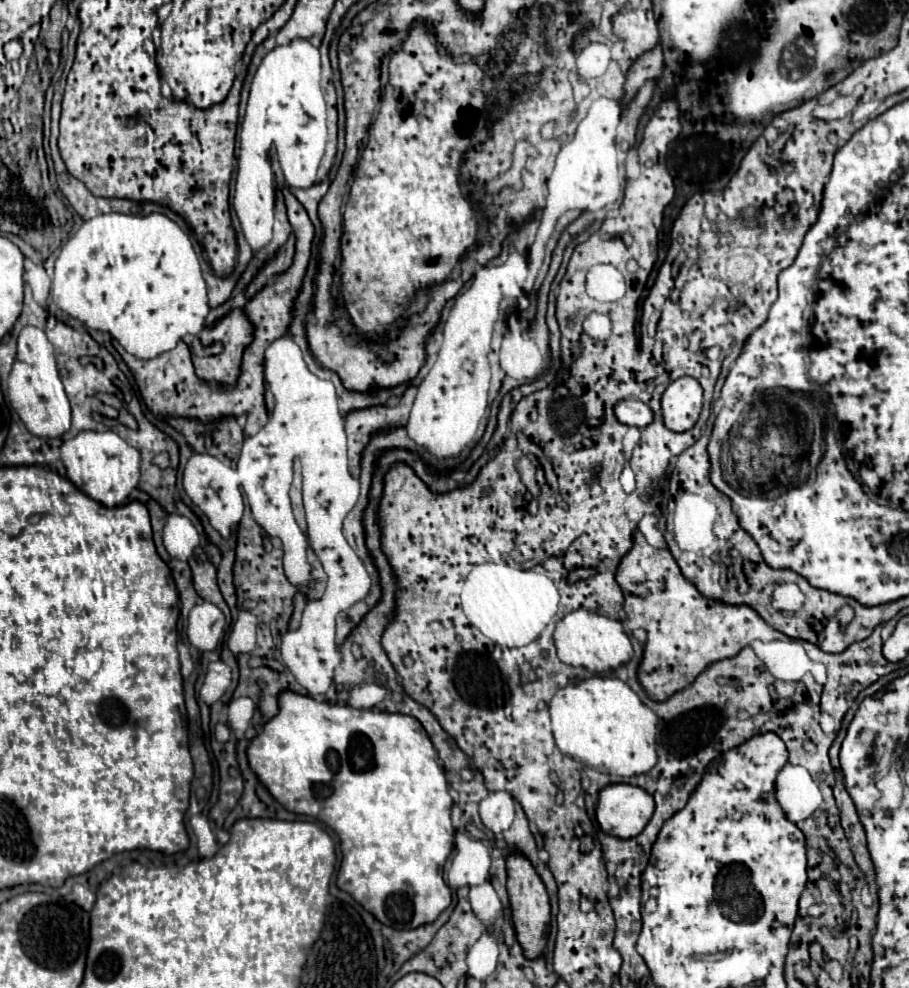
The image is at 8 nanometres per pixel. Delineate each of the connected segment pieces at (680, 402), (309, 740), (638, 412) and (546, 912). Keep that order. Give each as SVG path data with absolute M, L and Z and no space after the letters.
M692 376L674 380L662 394L662 420L672 432L690 430L702 410L702 386Z
M284 690L280 694L280 714L272 718L272 722L266 722L262 732L250 742L248 750L248 762L258 780L268 788L268 792L278 800L286 810L296 812L296 814L306 814L312 816L320 822L324 822L328 828L332 828L340 840L340 850L342 850L342 862L336 878L336 886L344 892L348 892L358 904L364 906L376 920L382 924L396 928L396 930L412 930L416 926L434 922L442 910L446 910L452 902L452 894L442 878L444 862L450 856L454 848L454 824L452 824L452 805L454 803L450 792L448 792L448 782L444 778L442 766L436 762L438 754L422 728L422 724L414 716L406 714L388 714L388 712L372 712L372 710L356 710L347 703L323 701L318 702L310 696L302 696L290 690Z
M620 400L614 406L614 414L626 426L644 428L652 422L652 410L644 402L638 402L638 400Z
M514 852L506 858L506 870L508 870L508 896L516 938L522 944L528 958L538 958L546 946L546 934L550 928L550 902L546 886L544 882L540 882L540 876L536 874L532 862L528 862L528 858L524 858L524 854L520 852Z

